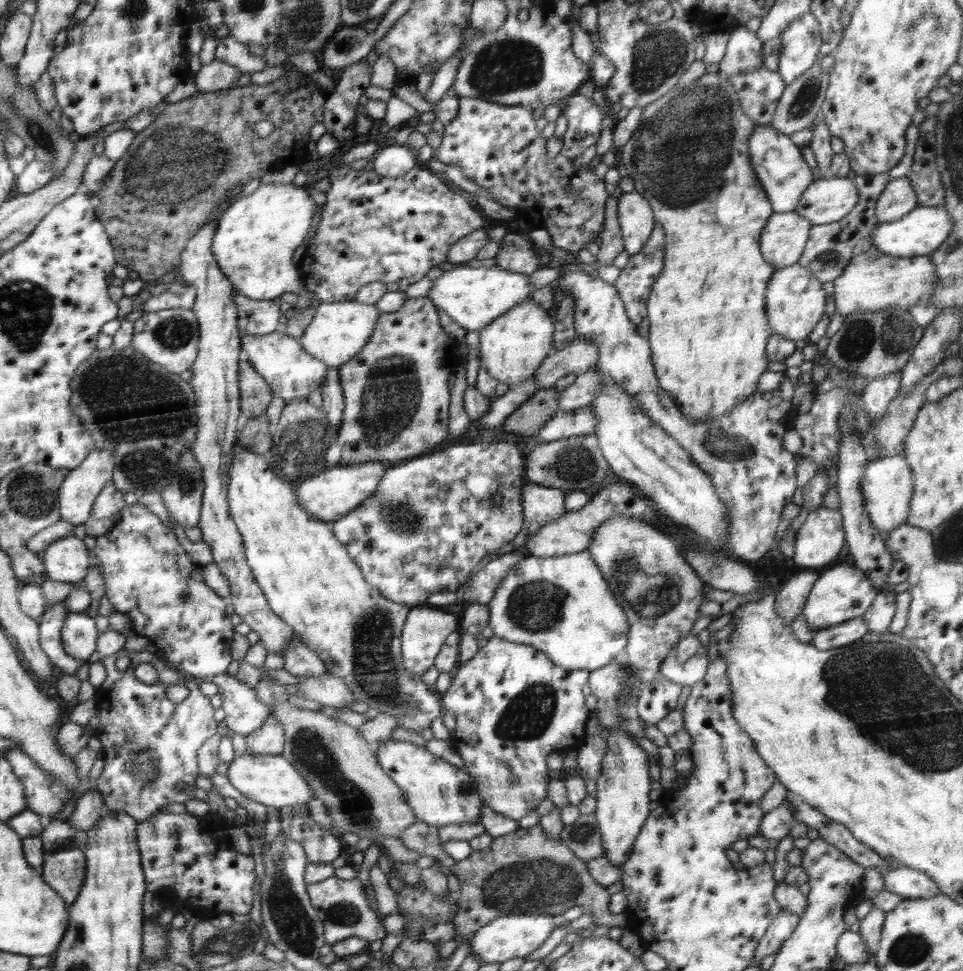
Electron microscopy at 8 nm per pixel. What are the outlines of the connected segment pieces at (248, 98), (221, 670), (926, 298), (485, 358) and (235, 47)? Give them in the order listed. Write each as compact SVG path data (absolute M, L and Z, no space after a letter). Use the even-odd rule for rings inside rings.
M290 60L282 66L288 74L266 86L236 86L198 93L166 105L156 120L134 137L126 154L108 172L101 189L91 194L98 200L97 219L102 220L106 232L115 240L118 264L138 272L143 283L156 282L163 274L178 268L189 240L239 184L262 178L268 172L280 172L288 166L301 166L306 161L306 152L313 149L310 140L314 140L314 128L323 120L329 92L294 67ZM261 120L273 122L275 128L264 138L256 133L256 124Z
M137 504L124 506L119 511L121 520L112 530L103 536L96 537L96 546L92 551L92 558L100 561L100 574L104 579L105 594L116 611L125 614L132 621L134 633L146 637L152 650L164 651L166 661L204 681L214 682L219 687L218 694L222 700L222 710L225 712L223 720L232 733L247 735L257 731L265 724L272 708L266 706L258 697L254 689L242 681L226 676L226 668L232 662L230 644L234 636L232 622L226 614L226 602L214 592L209 585L204 584L204 576L198 564L182 550L174 532L162 524L156 514L152 514L147 507Z
M870 247L868 251L854 255L842 274L833 280L837 314L846 316L856 311L878 312L893 306L900 307L903 311L916 305L931 306L936 279L928 255L892 256Z
M533 299L514 305L479 330L481 366L491 377L510 388L533 376L534 371L553 350L554 321Z
M216 34L216 39L218 46L216 46L215 60L239 68L242 74L262 72L262 69L268 67L264 57L256 57L250 54L249 47L232 38L230 34L226 38L221 38Z

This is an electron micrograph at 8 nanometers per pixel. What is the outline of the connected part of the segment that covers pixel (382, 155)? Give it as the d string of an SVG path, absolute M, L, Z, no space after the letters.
M394 145L379 150L371 157L373 171L382 177L396 178L406 174L412 168L420 166L417 154L405 145Z

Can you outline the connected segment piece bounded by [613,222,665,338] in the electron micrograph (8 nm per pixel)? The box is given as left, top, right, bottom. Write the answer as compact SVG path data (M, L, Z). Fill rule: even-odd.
M660 223L654 225L653 231L650 233L649 239L644 243L640 252L633 254L621 268L621 273L617 280L613 283L615 290L618 292L619 298L625 306L626 314L632 323L635 324L635 331L644 338L649 335L649 318L647 315L646 301L652 293L652 287L665 261L665 234L663 226Z

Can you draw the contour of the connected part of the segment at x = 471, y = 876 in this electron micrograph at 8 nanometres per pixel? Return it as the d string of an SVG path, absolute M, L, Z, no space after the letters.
M537 824L531 828L522 828L494 838L492 844L484 850L472 851L464 860L454 863L451 872L457 876L460 893L457 900L459 911L453 918L455 930L464 940L470 940L472 935L490 921L499 916L530 914L562 915L572 906L582 906L583 912L594 915L593 926L620 927L628 926L628 914L610 913L608 903L610 894L607 887L598 884L589 874L587 861L578 858L565 844L561 837L549 837L543 828Z

